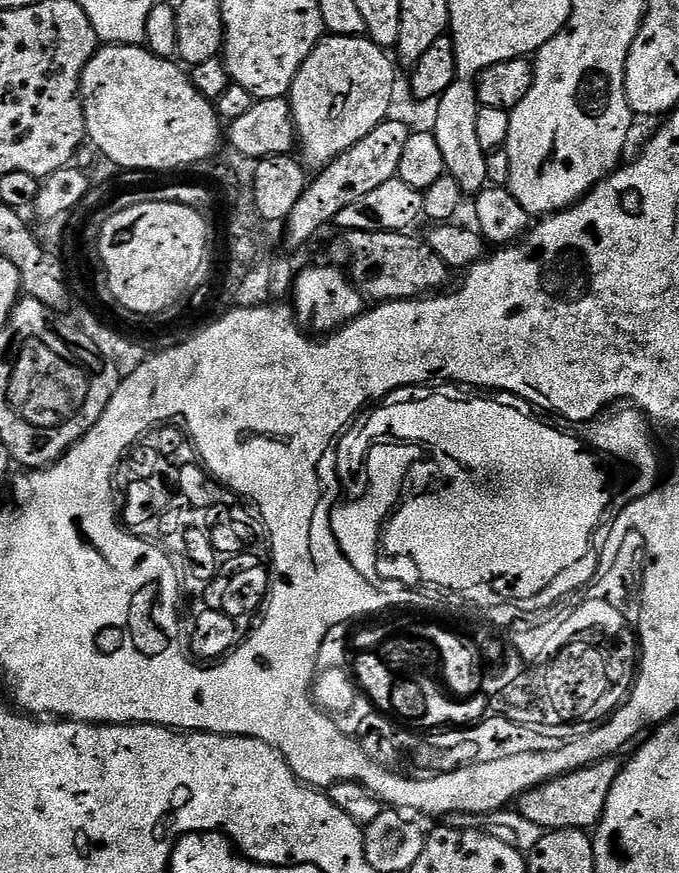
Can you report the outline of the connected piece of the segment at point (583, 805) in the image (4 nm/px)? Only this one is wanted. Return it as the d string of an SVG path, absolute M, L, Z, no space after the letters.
M609 758L573 772L567 772L565 776L548 780L545 784L531 788L527 794L520 797L519 814L549 832L571 828L595 829L606 810L606 800L610 798L610 786L614 786L614 778L618 778L621 767L619 759Z

